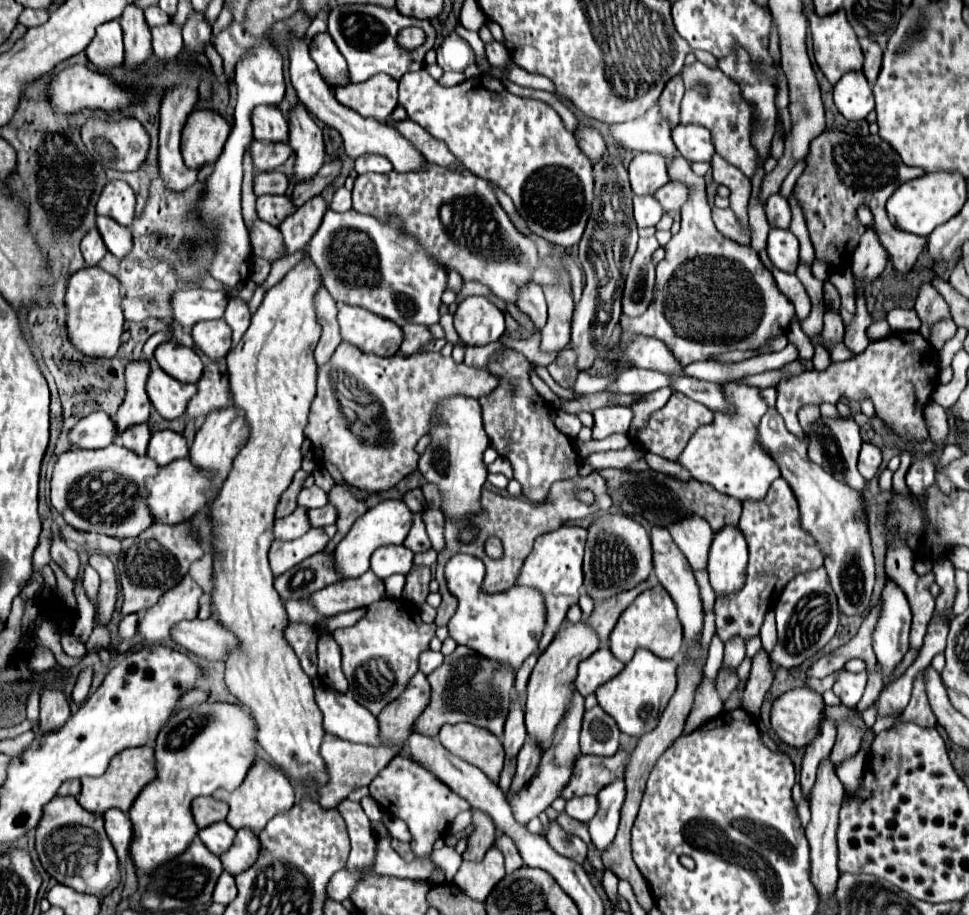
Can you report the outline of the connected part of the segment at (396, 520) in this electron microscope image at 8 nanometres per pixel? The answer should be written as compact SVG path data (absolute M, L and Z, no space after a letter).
M385 499L371 507L365 515L361 515L353 527L349 529L347 537L343 537L335 547L335 563L337 571L343 579L347 577L359 577L369 569L369 559L377 547L383 545L401 545L407 537L413 523L413 511L405 505L403 499Z

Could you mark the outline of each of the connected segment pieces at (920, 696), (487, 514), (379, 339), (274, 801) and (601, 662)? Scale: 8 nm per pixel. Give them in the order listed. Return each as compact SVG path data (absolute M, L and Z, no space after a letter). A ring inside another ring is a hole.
M925 669L921 673L917 673L915 677L915 683L913 683L913 695L911 695L911 701L909 701L909 707L901 713L901 717L897 719L903 721L903 719L911 719L913 723L917 721L919 725L923 727L935 727L935 715L927 703L927 693L925 693Z
M591 473L589 477L575 477L575 479L567 479L567 481L559 481L555 485L551 485L551 497L547 497L543 503L533 505L531 501L523 501L523 499L515 499L515 497L503 497L499 493L491 493L491 491L483 491L481 495L481 513L471 517L479 527L481 533L477 535L477 541L471 545L461 545L457 541L457 531L455 529L455 519L445 515L445 549L439 553L439 557L451 557L453 553L471 553L477 559L481 559L485 563L485 579L483 579L483 591L485 593L499 593L499 591L507 591L517 575L519 575L519 567L523 565L523 559L527 559L527 555L533 549L533 543L539 535L545 535L549 531L559 529L561 525L565 525L567 521L575 521L575 519L583 519L587 515L593 515L595 511L609 511L611 509L611 497L607 493L607 483L599 473ZM581 489L589 489L593 491L593 505L587 505L583 501L577 499L577 493ZM487 537L497 537L503 543L503 557L501 559L491 559L485 555L485 541Z
M343 305L339 309L339 327L343 341L355 345L363 353L391 357L399 351L403 331L379 315L371 315L361 307Z
M257 759L255 765L251 767L251 771L247 773L247 779L241 783L241 787L235 793L215 791L213 797L219 801L225 801L229 805L229 813L227 813L225 821L233 829L249 827L253 833L259 833L277 813L287 811L295 803L295 789L291 785L291 781L279 769L275 769L265 759Z
M603 645L595 655L587 657L587 661L579 663L579 675L575 679L575 687L583 697L587 697L587 695L595 693L597 687L601 687L603 683L613 679L623 667L625 665L611 655L609 647Z

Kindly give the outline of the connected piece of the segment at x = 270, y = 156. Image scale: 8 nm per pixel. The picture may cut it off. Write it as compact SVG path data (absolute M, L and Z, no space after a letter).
M253 141L251 145L251 155L253 155L253 165L257 171L273 171L281 167L289 157L293 149L289 143L263 143L263 141Z

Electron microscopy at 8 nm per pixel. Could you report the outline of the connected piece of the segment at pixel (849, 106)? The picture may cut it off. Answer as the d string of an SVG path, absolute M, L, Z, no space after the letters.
M849 71L839 79L835 85L835 105L849 121L863 121L873 111L873 93L861 71Z

